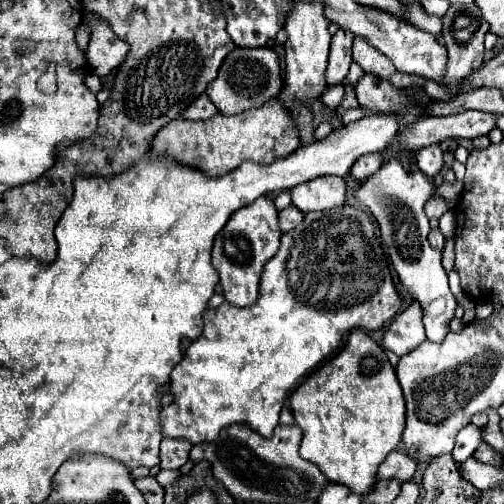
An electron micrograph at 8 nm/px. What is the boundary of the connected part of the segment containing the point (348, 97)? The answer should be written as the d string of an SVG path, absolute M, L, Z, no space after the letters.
M347 78L343 80L343 85L345 88L345 98L341 106L339 106L337 109L337 112L339 112L339 114L342 114L345 110L359 107L359 103L356 99L356 95L354 91L354 86L351 86L351 84L347 82Z

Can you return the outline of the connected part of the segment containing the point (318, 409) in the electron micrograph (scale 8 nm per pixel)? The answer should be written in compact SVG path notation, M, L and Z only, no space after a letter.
M353 330L347 344L315 370L289 398L297 426L303 430L301 456L319 466L319 470L337 484L345 484L355 494L365 496L377 482L379 466L401 444L405 430L405 398L395 376L395 368L389 364L383 348L359 330Z

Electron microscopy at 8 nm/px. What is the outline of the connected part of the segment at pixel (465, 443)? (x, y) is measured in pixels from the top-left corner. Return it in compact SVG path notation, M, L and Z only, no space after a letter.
M467 424L465 428L461 428L455 436L455 446L453 446L453 458L455 462L465 462L477 448L477 444L481 444L481 430L475 428L473 424Z

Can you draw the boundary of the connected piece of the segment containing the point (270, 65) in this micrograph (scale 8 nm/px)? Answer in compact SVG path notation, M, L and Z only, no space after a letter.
M237 48L233 50L223 66L219 68L219 74L213 82L207 86L207 96L217 106L221 114L239 114L249 108L263 106L271 98L279 96L279 90L283 88L281 82L281 68L279 58L271 48Z

